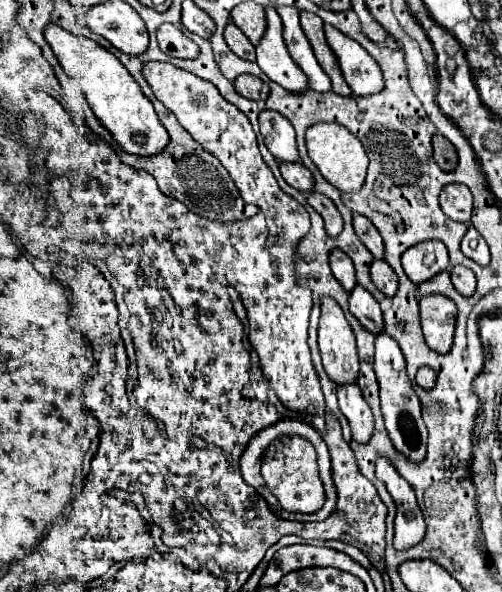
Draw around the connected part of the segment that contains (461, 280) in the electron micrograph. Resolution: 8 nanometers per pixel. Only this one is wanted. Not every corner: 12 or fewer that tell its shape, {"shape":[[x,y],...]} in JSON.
{"shape":[[463,265],[451,267],[453,287],[471,297],[475,275]]}

